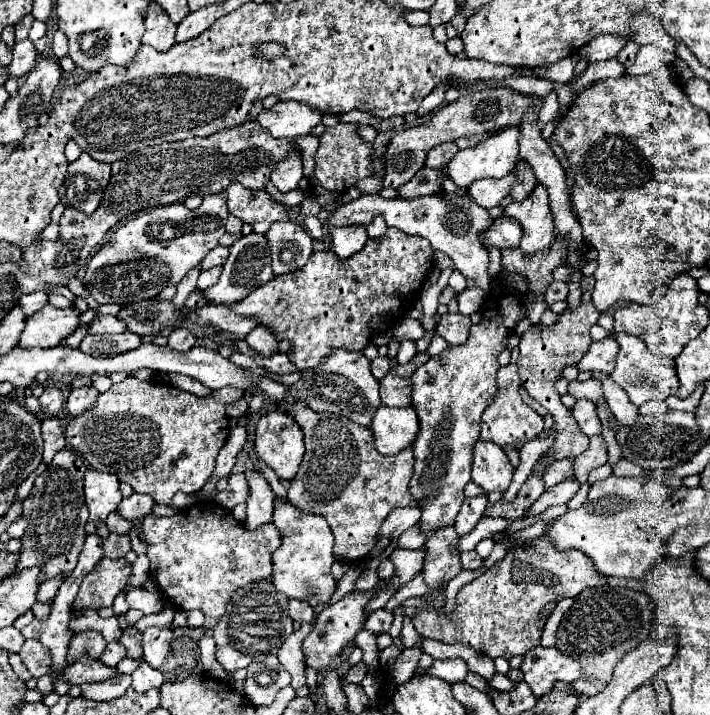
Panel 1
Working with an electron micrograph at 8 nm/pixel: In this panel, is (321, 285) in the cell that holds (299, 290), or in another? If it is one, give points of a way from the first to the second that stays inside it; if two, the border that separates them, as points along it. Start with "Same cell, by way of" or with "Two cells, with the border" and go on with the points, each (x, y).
Same cell, by way of (310, 290)

